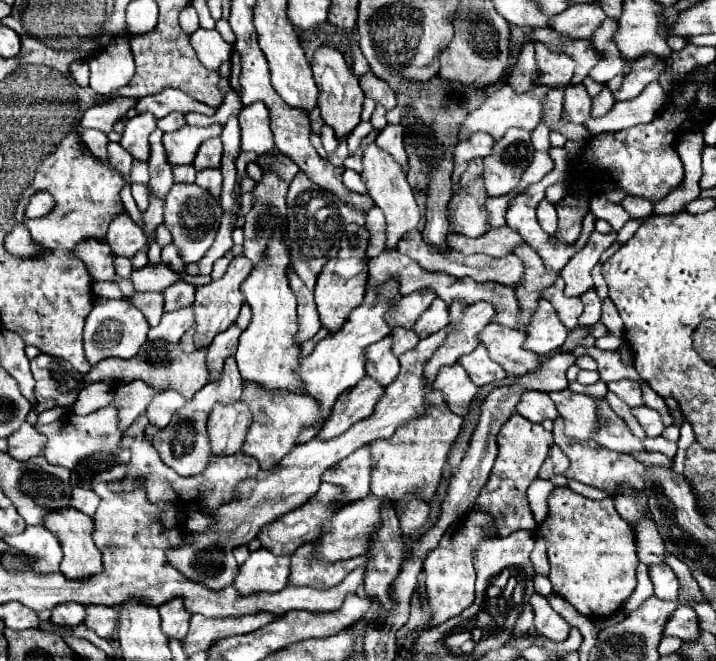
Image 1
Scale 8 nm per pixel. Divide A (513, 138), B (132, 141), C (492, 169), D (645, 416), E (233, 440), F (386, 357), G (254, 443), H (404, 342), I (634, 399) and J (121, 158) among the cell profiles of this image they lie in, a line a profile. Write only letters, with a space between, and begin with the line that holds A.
A C
B
D
E
F
G
H
I
J

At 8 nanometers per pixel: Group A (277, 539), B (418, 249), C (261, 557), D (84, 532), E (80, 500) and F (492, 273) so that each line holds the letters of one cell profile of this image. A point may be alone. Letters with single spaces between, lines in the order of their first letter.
A
B F
C
D
E

